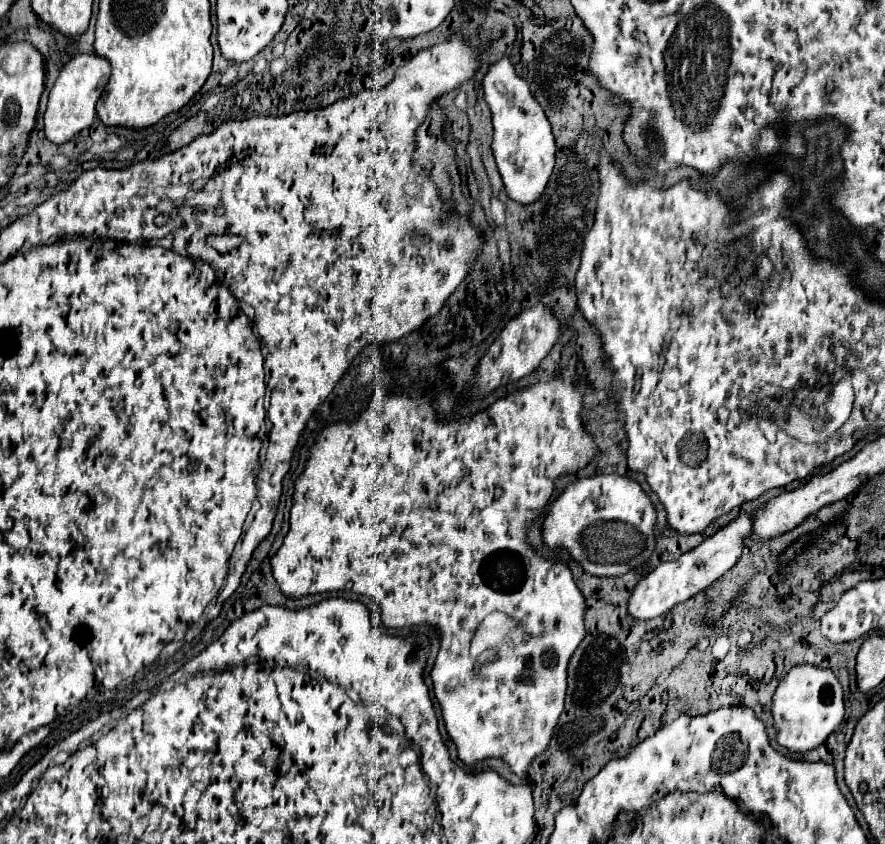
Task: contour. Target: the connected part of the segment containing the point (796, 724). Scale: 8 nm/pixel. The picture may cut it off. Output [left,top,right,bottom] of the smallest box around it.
[773,664,843,752]

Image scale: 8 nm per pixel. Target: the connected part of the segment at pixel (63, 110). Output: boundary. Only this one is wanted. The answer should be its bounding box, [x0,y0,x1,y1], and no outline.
[45,54,111,144]

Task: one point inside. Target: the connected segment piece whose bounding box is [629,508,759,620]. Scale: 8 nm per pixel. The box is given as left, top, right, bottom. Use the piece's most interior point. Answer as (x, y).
(673, 582)

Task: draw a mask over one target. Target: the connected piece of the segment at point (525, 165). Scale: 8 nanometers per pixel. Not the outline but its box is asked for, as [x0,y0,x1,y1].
[483,54,555,204]

